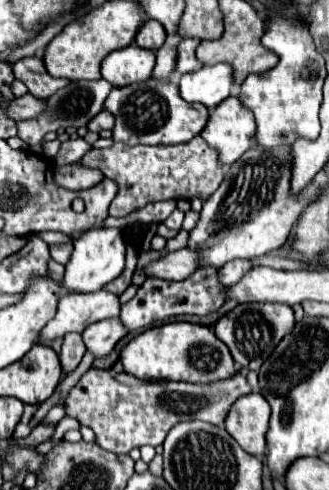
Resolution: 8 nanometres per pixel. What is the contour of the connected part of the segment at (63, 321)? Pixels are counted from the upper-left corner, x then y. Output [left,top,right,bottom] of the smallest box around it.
[38,291,118,343]

